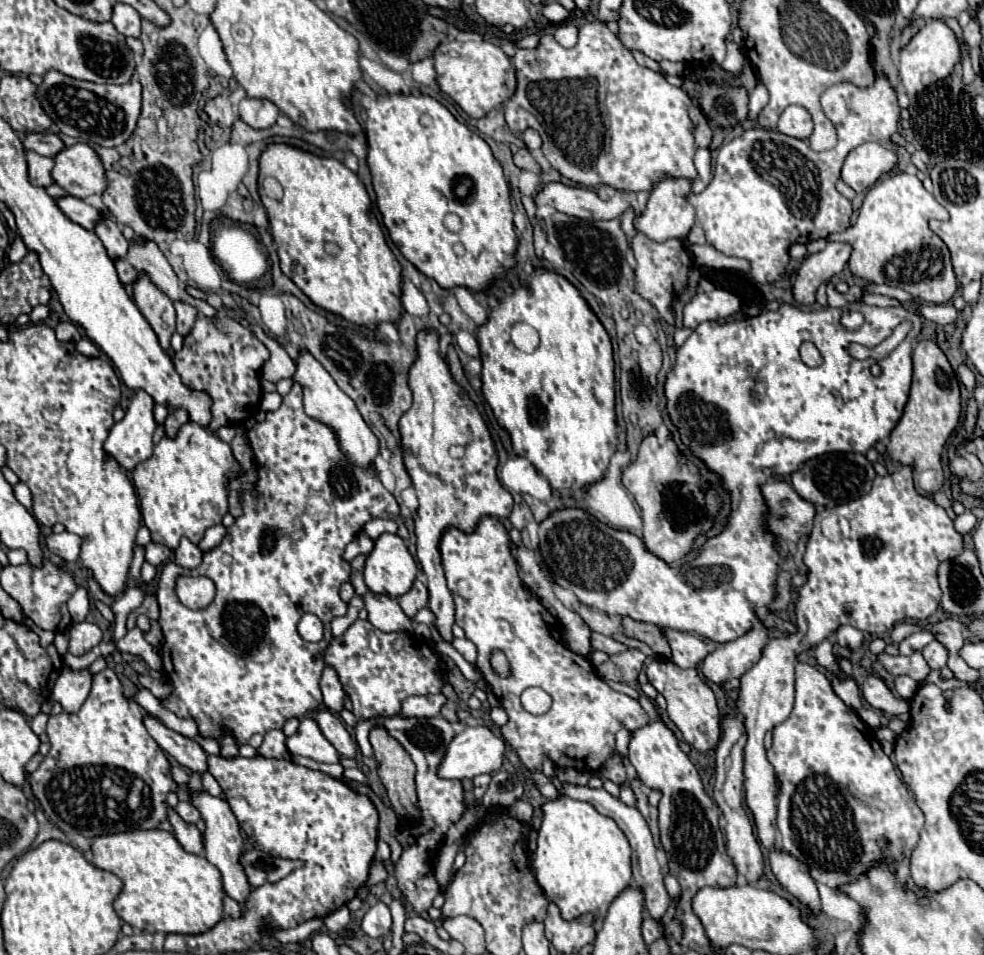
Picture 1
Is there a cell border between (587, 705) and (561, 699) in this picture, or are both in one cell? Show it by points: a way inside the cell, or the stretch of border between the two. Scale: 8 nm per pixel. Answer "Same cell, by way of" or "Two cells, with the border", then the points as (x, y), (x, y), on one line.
Same cell, by way of (574, 707)

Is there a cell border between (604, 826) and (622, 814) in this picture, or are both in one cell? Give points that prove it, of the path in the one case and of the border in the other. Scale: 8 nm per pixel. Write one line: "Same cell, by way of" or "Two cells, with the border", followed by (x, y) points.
Two cells, with the border (564, 795), (578, 801), (591, 803), (598, 813), (614, 819), (616, 825), (622, 829), (632, 848), (632, 886)

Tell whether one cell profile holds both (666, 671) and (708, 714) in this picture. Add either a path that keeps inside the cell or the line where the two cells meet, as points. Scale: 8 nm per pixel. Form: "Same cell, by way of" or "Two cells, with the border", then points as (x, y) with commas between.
Same cell, by way of (691, 695)

